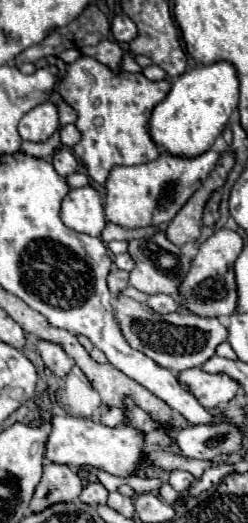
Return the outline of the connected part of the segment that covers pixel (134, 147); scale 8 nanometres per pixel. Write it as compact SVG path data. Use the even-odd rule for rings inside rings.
M82 55L78 61L66 65L66 75L58 85L58 93L78 113L78 119L74 125L82 133L82 141L78 145L74 145L72 151L76 157L82 159L82 163L88 167L88 175L96 183L104 185L108 179L108 171L116 165L140 165L140 163L154 161L160 155L146 125L148 125L152 109L168 95L168 91L170 91L168 79L150 81L142 73L126 73L126 71L114 73L110 67L106 67L86 55Z

